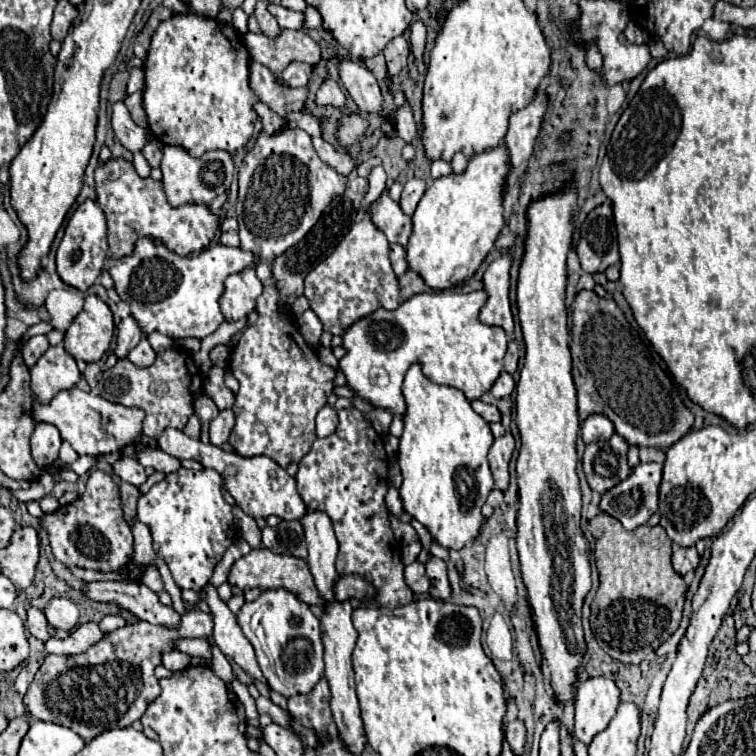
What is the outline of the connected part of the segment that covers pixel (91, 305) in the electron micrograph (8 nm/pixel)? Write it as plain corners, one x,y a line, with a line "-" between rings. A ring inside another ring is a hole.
88,295
84,309
66,329
64,349
74,359
82,359
86,363
100,361
110,347
112,335
114,323
110,307
98,295

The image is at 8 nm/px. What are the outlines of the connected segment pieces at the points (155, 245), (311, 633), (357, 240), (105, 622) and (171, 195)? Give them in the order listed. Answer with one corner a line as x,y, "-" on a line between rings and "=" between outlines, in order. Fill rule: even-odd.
140,237
128,257
108,257
106,267
114,279
120,299
130,305
132,317
140,325
144,337
158,331
172,339
204,339
226,321
220,309
222,285
226,277
240,273
246,267
254,267
256,261
258,259
252,253
220,243
194,257
182,257
172,253
154,237
=
288,589
262,591
258,599
244,603
236,619
244,635
256,649
256,659
270,689
282,693
284,697
290,697
296,693
312,691
312,687
316,687
316,683
324,677
324,647
320,621
314,617
310,605
300,601
294,593
288,593
-
252,619
260,619
258,623
264,631
264,641
252,631
=
366,209
362,219
352,225
334,253
306,275
304,295
310,301
310,309
322,321
324,331
344,335
360,317
366,317
380,307
394,311
400,305
398,279
390,267
388,247
388,239
376,229
376,225
372,225
372,217
368,217
=
106,615
98,625
104,633
110,633
110,631
114,631
114,629
124,627
126,621
124,621
120,615
=
166,145
162,157
162,175
164,193
172,207
180,207
186,203
210,205
220,193
226,193
230,189
234,177
234,161
226,151
208,151
200,159
194,159
182,147

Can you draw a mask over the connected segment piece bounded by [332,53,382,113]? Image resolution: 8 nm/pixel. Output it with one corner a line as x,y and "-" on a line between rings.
340,53
332,55
340,73
340,81
348,89
362,113
378,113
382,109
382,93
374,75
358,61
348,61

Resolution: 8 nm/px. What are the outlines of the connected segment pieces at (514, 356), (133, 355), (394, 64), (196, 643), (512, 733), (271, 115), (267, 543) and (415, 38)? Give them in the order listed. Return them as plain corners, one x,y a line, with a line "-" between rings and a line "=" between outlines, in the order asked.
512,341
510,345
508,345
508,353
506,353
506,357
504,357
504,371
508,371
508,373
514,373
516,369
518,369
518,345
516,345
516,341
=
142,339
140,345
136,345
136,347
128,353
128,359
130,359
136,367
148,367
148,365
154,363
156,353
154,353
154,349
150,347
148,339
=
400,35
394,37
386,47
384,47
384,55
386,55
386,65
388,65
388,75
386,75
386,85
392,91
392,77
398,75
408,61
408,53
410,53
410,43
=
184,639
176,645
178,651
188,653
192,657
204,659
206,663
212,659
212,651
210,651
210,641
208,639
=
514,719
506,725
506,741
512,747
514,755
524,753
524,739
526,739
526,727
520,719
=
256,103
256,105
254,105
254,109
256,109
256,113
258,113
260,121
262,121
264,133
268,133
268,137
272,137
272,135
276,135
276,133
280,133
280,131
282,131
284,119
282,119
282,117
278,117
278,115
268,107
268,105
264,105
264,103
=
280,521
276,527
262,531
262,545
272,553
306,559
306,541
300,521
=
416,21
412,25
412,33
410,33
410,43
412,43
412,53
414,57
420,61
422,53
424,53
424,43
426,43
426,27
422,21

